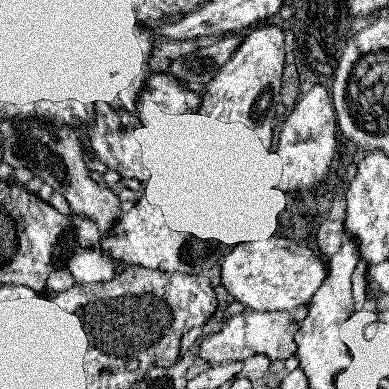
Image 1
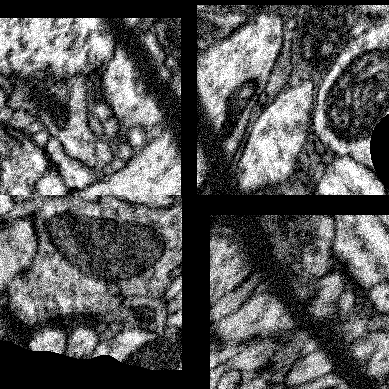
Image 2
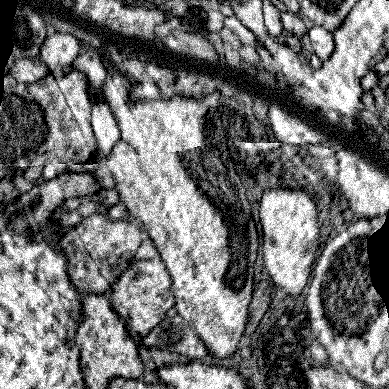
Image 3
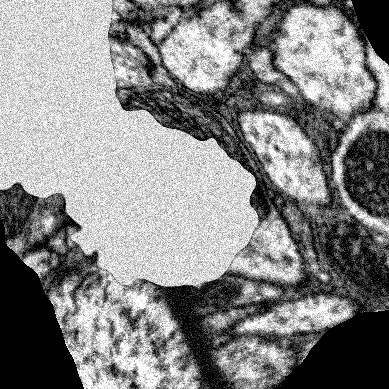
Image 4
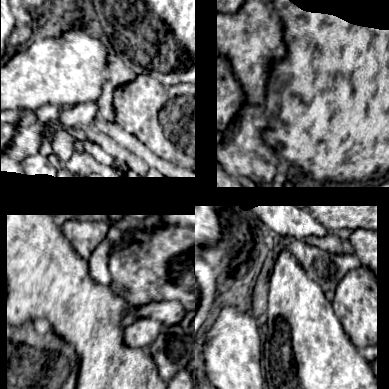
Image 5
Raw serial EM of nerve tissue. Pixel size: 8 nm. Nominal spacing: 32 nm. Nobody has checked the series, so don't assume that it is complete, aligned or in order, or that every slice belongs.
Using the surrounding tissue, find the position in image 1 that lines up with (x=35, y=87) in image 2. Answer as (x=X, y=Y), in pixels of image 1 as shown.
(x=29, y=137)

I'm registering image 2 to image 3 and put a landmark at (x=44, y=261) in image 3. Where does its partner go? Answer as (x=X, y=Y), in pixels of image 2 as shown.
(x=95, y=56)

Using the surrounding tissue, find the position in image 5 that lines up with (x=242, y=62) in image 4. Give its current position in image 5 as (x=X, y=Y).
(x=33, y=41)

